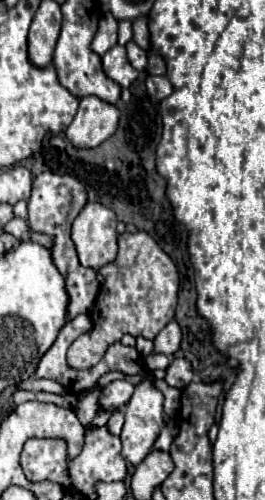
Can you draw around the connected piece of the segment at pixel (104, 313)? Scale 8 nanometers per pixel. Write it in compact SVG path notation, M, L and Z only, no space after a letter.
M146 232L120 234L118 246L120 246L118 258L112 264L106 264L98 270L106 278L104 284L100 286L92 310L88 312L92 320L92 330L78 336L68 348L66 360L70 368L84 370L98 364L106 348L118 342L124 334L132 334L134 338L144 336L148 340L154 340L156 322L160 332L174 318L180 276L170 256Z

